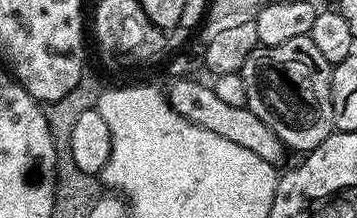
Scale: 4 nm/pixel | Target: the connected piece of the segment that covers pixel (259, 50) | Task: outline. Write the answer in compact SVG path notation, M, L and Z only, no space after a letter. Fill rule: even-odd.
M303 35L282 45L256 47L246 57L239 75L246 85L248 108L278 133L285 148L307 153L322 145L334 130L334 105L330 105L332 68L311 37Z

